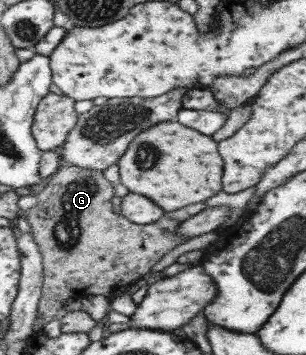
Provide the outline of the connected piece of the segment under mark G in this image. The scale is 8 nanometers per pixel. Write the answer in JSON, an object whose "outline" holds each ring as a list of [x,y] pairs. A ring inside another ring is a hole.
{"outline":[[[63,165],[58,173],[50,176],[48,184],[37,195],[36,205],[27,211],[26,221],[42,253],[44,287],[38,309],[38,317],[42,319],[42,323],[56,319],[60,309],[66,309],[66,304],[76,299],[84,302],[84,299],[94,295],[119,297],[127,293],[140,278],[154,279],[152,267],[166,253],[188,241],[188,236],[178,234],[184,223],[178,219],[164,217],[151,225],[137,225],[122,213],[118,215],[112,205],[112,199],[116,197],[114,184],[106,179],[102,171]]]}

